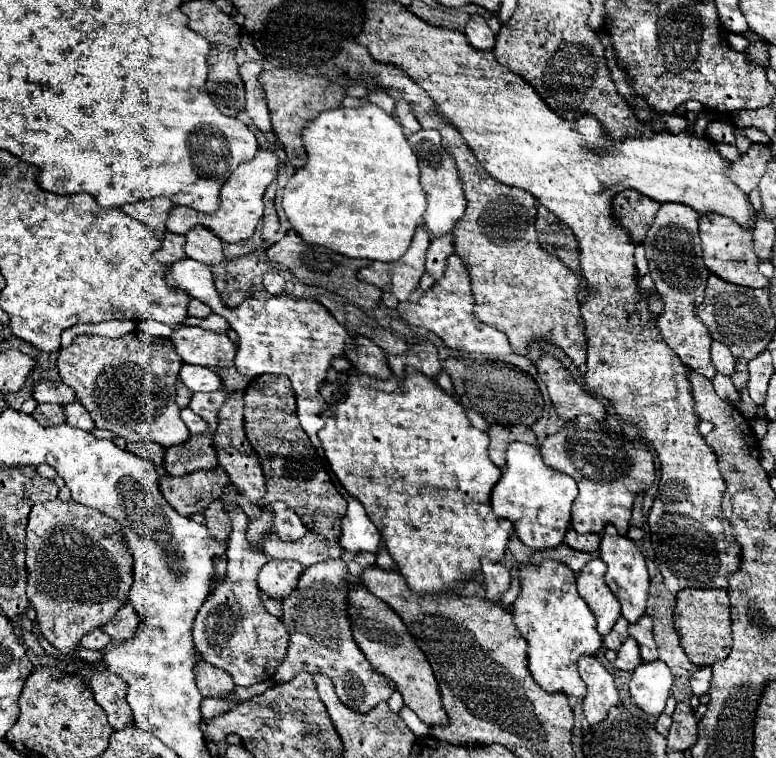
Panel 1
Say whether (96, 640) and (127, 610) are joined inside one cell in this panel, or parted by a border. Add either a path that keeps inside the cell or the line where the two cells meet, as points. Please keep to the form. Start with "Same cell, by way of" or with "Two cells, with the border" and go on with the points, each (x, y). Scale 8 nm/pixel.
Two cells, with the border (101, 628), (106, 634), (108, 634), (109, 637), (113, 638), (114, 643)

